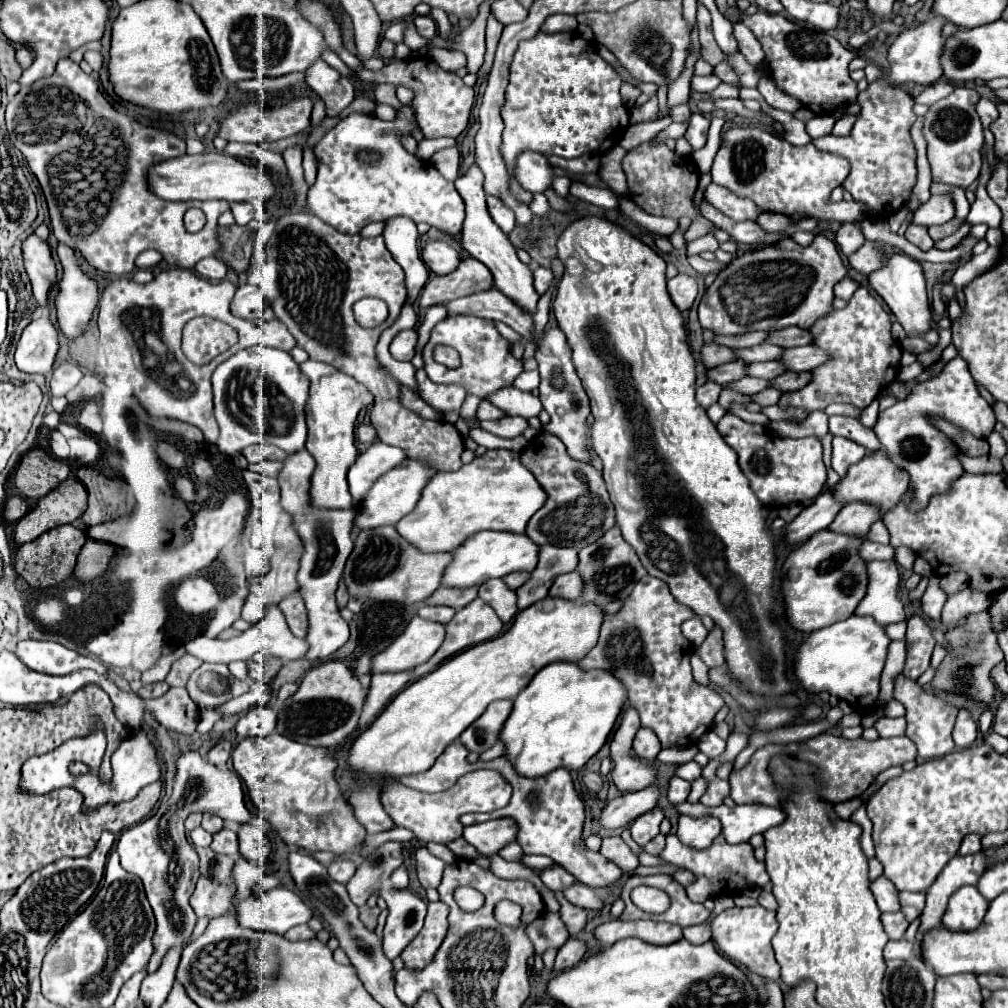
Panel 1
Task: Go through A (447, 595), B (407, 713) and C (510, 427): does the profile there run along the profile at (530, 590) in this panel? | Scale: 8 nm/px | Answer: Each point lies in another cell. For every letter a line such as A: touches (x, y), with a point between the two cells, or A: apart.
A: apart
B: touches (533, 603)
C: apart

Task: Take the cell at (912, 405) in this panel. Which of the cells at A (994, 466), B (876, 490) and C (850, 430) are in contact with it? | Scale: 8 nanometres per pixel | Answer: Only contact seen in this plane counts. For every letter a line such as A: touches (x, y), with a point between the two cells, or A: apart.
A: touches (959, 461)
B: touches (898, 465)
C: touches (877, 437)

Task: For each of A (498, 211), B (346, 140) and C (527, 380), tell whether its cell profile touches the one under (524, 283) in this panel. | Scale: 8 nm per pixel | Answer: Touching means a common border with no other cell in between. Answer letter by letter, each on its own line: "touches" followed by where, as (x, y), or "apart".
A: touches (493, 219)
B: touches (464, 208)
C: apart

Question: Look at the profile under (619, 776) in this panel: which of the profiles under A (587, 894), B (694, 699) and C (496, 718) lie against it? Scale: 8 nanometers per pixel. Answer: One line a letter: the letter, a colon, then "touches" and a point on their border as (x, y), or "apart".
A: apart
B: touches (637, 713)
C: apart

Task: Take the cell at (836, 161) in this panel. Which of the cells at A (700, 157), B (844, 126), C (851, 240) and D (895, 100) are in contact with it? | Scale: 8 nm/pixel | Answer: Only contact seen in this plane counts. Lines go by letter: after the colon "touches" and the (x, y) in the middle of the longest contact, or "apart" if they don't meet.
A: touches (715, 153)
B: apart
C: touches (852, 221)
D: touches (837, 154)

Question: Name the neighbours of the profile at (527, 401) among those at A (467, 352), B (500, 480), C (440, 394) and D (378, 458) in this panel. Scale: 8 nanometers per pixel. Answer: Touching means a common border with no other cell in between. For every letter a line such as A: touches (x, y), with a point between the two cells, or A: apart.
A: touches (499, 389)
B: apart
C: apart
D: apart

